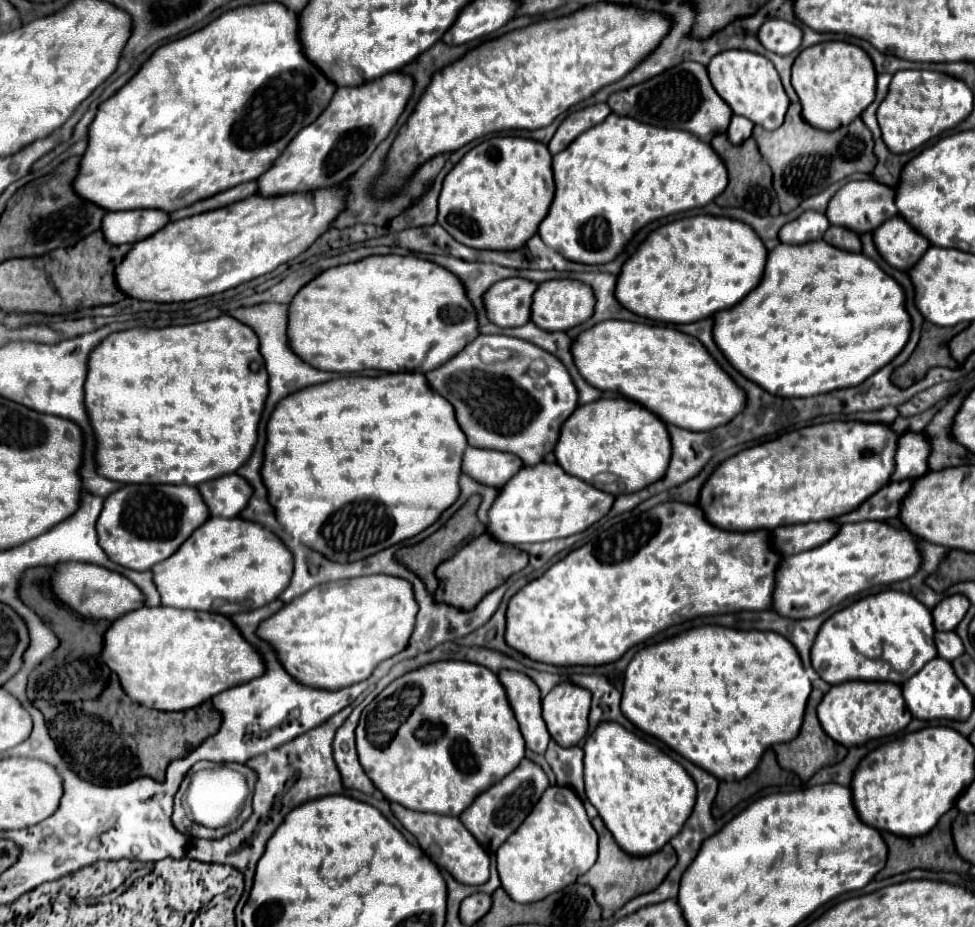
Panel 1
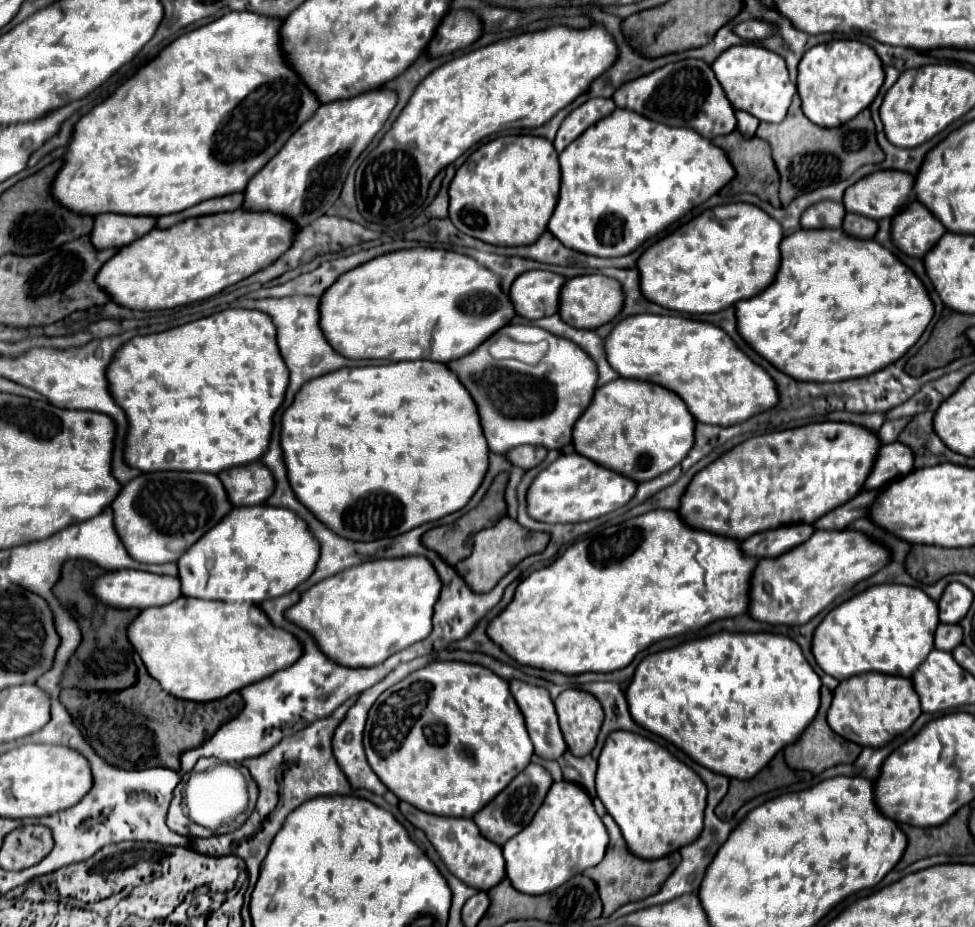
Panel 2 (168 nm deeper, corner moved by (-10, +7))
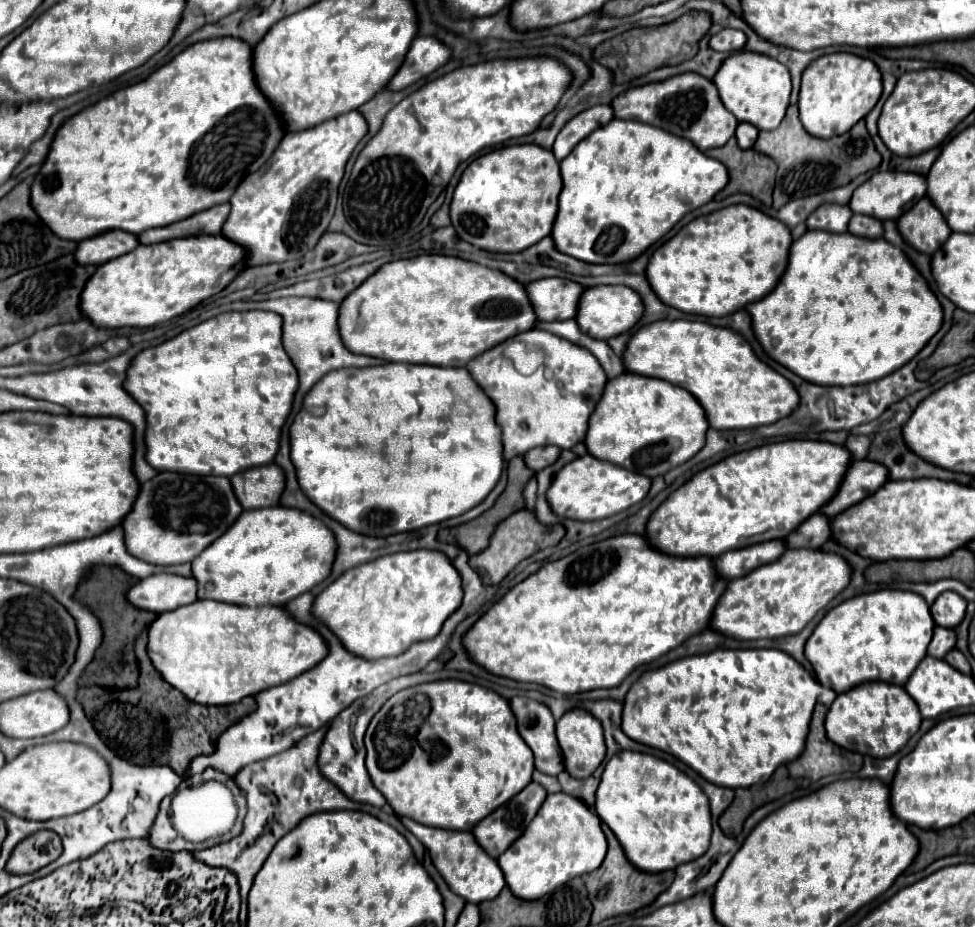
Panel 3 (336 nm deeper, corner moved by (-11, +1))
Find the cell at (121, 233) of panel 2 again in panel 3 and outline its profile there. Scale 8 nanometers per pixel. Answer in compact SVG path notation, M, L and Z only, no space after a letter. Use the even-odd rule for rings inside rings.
M111 230L79 242L75 250L75 260L81 266L89 266L89 264L99 266L135 250L137 246L139 246L137 236L131 236L123 230Z

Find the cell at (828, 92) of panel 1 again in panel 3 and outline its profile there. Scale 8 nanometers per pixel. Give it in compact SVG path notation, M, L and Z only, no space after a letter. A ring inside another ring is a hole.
M847 52L827 54L811 62L801 80L799 92L799 118L805 130L817 138L833 138L845 134L869 110L877 104L881 96L881 74L869 58L853 56Z

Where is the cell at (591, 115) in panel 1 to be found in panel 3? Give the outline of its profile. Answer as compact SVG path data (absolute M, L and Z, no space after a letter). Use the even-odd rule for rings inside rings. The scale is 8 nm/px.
M593 106L577 114L573 120L569 120L563 130L557 134L557 140L553 144L553 154L557 160L563 160L585 136L589 136L599 126L605 126L613 120L613 108L611 106Z

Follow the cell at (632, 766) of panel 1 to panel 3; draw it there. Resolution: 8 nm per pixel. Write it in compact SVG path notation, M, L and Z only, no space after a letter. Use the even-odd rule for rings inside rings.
M623 750L623 754L615 754L615 758L607 762L601 784L597 788L595 812L613 830L629 862L643 872L655 874L655 872L673 870L679 864L685 864L703 856L709 848L713 828L711 828L709 800L705 792L689 776L677 770L673 764L661 758L655 758L651 754Z

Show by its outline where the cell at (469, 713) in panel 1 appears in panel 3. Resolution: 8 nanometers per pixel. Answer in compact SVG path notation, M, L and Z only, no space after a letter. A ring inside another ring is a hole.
M459 680L427 682L391 696L369 724L365 748L369 776L395 814L447 830L473 830L487 814L519 794L535 770L531 748L517 734L509 702L487 688Z

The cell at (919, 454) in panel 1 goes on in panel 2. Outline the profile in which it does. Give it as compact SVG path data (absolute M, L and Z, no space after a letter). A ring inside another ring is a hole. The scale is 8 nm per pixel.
M886 444L878 452L878 460L874 464L874 470L870 472L864 488L882 488L890 482L910 474L914 470L914 456L910 456L910 448L906 444Z

